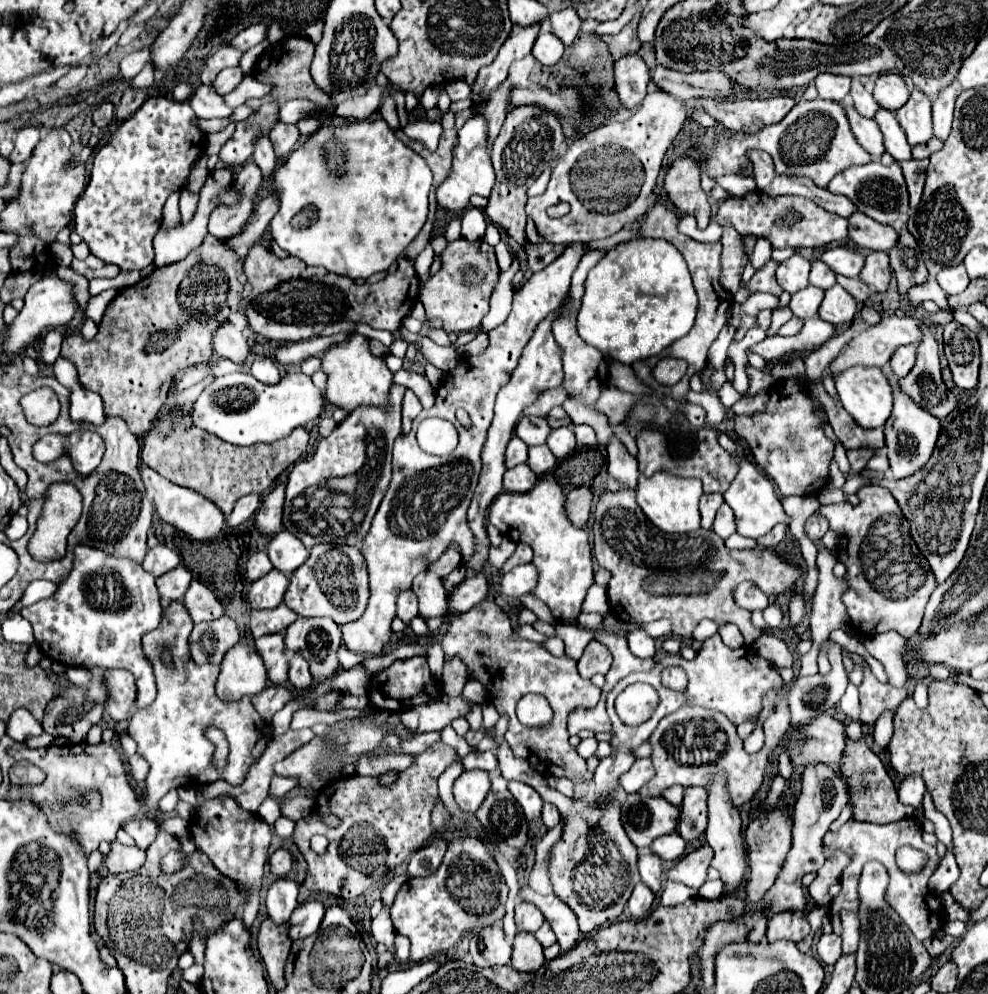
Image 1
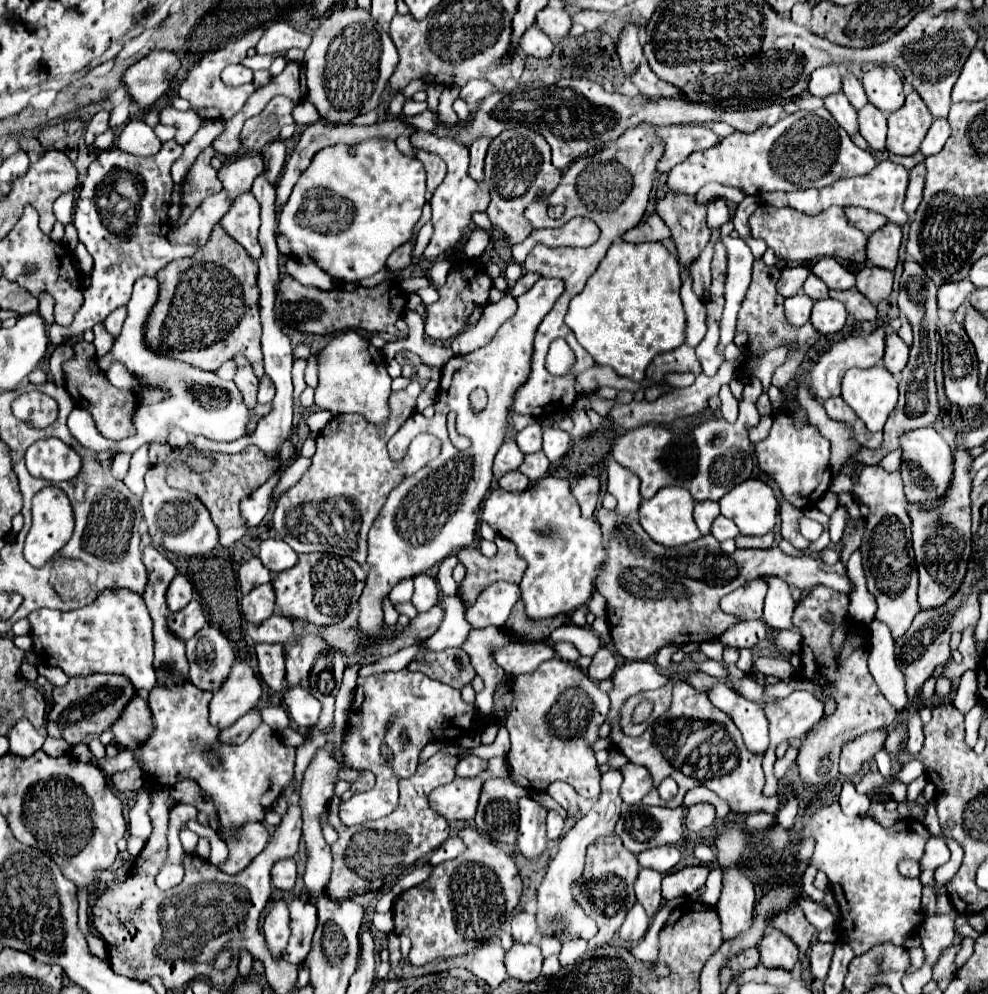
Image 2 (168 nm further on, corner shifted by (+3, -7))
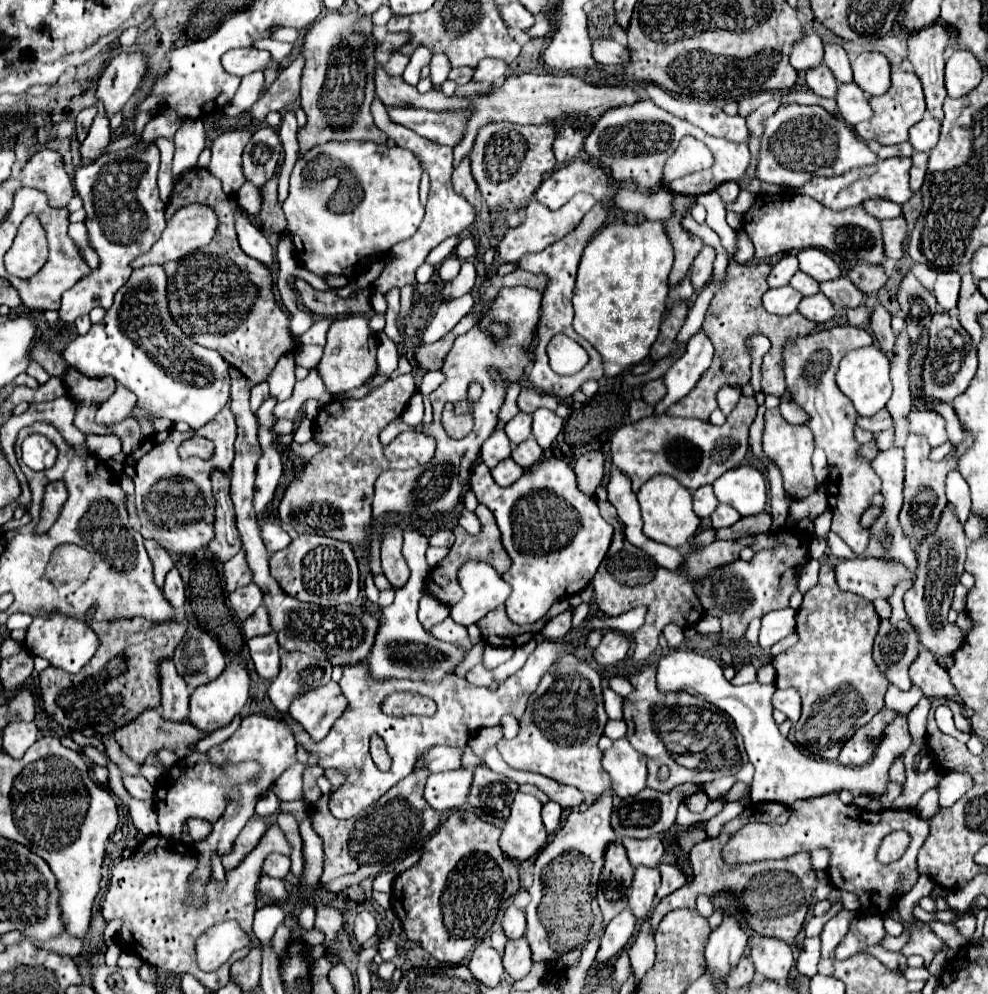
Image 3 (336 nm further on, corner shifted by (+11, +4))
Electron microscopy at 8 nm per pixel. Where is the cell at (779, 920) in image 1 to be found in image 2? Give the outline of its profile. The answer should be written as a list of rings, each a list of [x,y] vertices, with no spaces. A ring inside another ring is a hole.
[[[768,930],[758,944],[760,948],[760,962],[766,968],[784,968],[792,970],[798,962],[798,948],[796,944],[778,930]]]

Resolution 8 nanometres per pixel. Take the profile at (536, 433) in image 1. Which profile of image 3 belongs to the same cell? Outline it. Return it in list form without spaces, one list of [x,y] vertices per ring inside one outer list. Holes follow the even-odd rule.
[[[518,413],[506,423],[506,435],[512,441],[512,445],[520,445],[532,435],[532,417],[528,413]]]

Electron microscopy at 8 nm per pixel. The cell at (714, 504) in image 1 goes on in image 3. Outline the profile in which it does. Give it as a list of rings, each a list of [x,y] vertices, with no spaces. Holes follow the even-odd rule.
[[[704,485],[692,493],[692,507],[698,517],[708,517],[716,509],[716,505],[718,505],[718,499],[714,497],[712,485]]]

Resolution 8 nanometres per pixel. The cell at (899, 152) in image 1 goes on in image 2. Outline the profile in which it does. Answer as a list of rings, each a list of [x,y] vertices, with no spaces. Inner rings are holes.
[[[866,104],[858,110],[858,126],[872,150],[886,150],[886,116],[876,106]]]

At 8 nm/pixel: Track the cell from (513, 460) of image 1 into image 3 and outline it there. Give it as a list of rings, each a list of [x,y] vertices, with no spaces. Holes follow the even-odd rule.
[[[496,429],[490,439],[482,445],[482,451],[480,451],[480,459],[492,469],[496,467],[500,461],[504,461],[506,457],[510,457],[512,453],[512,445],[510,445],[510,439],[506,437],[504,429]]]

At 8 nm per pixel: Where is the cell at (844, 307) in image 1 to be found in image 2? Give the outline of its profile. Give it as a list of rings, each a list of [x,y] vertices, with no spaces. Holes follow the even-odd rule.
[[[826,298],[826,300],[816,300],[812,308],[812,326],[822,332],[822,334],[834,334],[844,328],[848,318],[848,312],[842,302]]]

